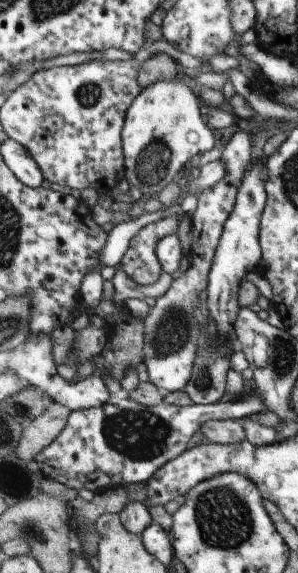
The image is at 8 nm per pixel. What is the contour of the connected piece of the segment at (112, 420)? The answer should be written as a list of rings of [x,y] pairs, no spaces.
[[[256,388],[243,396],[185,407],[166,402],[147,407],[128,395],[112,395],[104,406],[72,411],[62,434],[44,448],[35,461],[43,476],[64,484],[71,495],[77,490],[99,493],[128,484],[146,484],[160,468],[188,450],[192,436],[200,431],[202,424],[216,420],[242,421],[252,414],[267,411]]]

